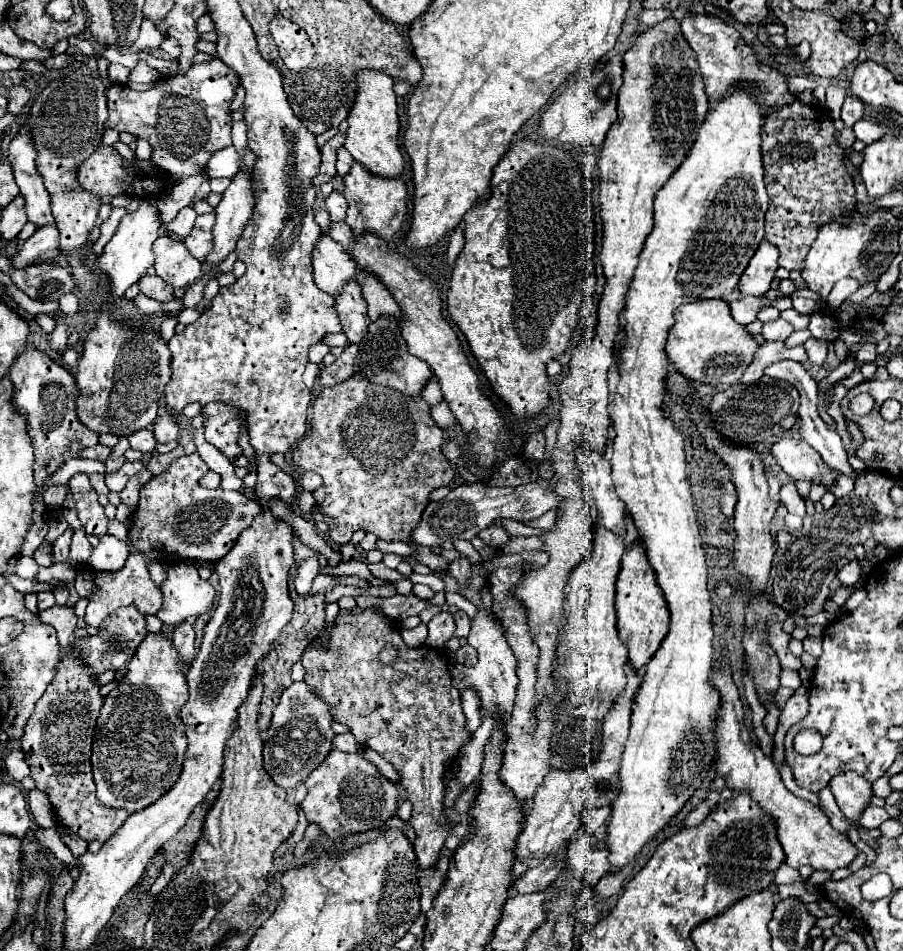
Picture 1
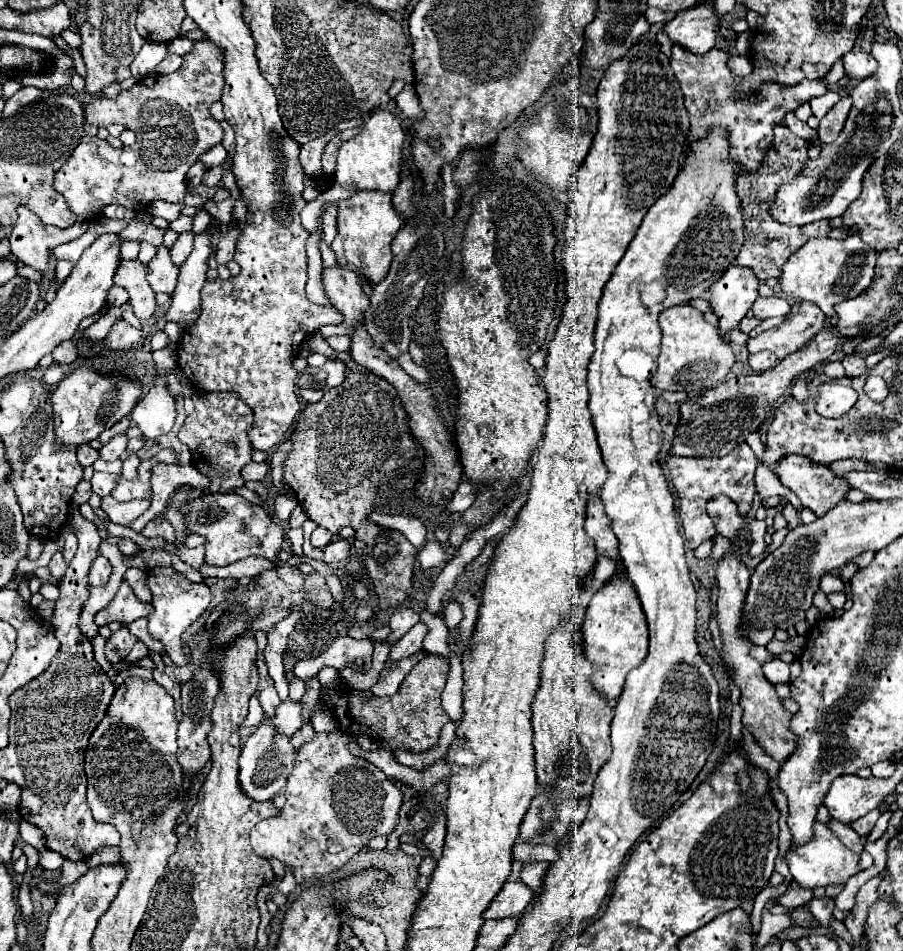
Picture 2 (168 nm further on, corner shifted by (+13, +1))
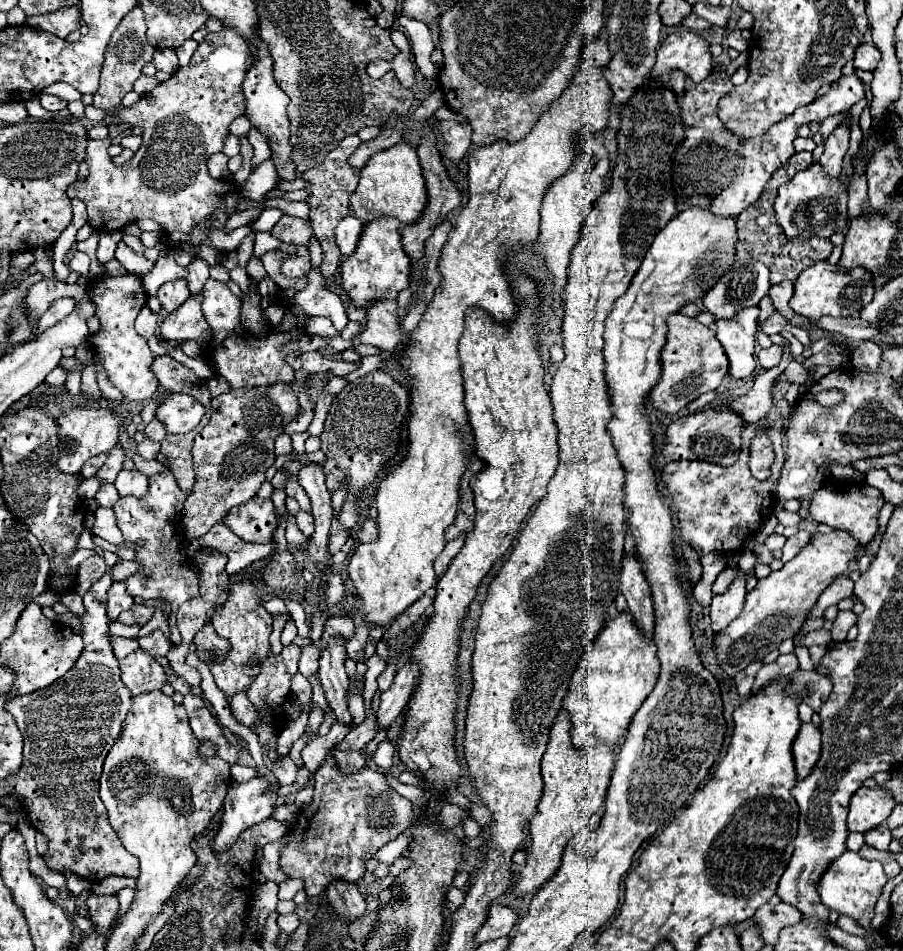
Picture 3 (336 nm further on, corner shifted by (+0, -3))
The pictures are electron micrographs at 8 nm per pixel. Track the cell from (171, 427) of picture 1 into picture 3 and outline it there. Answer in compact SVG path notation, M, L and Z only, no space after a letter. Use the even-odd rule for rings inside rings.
M169 394L159 402L155 418L163 422L167 434L189 434L203 418L203 406L185 394Z

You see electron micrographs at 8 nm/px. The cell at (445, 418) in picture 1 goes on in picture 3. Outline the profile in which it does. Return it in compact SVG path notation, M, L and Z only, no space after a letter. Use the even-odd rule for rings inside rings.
M383 350L378 355L362 357L360 367L357 370L351 372L351 374L345 376L346 381L348 383L354 382L355 380L357 380L357 378L361 378L361 376L379 369L380 365L382 365L382 362L384 360L389 360L393 356L393 354L393 350L391 350L391 352Z

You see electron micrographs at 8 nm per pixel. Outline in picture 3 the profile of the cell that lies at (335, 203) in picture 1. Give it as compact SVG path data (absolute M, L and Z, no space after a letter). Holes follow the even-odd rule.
M347 216L339 222L339 226L335 228L335 240L337 240L337 246L343 256L347 256L355 250L361 230L363 230L363 222L359 222L359 218L355 218L355 216Z

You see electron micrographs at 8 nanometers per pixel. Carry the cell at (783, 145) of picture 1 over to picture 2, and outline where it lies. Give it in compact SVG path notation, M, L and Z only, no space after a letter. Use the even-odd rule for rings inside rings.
M782 124L774 132L774 146L768 150L762 166L758 168L756 174L740 174L736 178L736 194L740 198L740 208L742 208L742 218L744 218L744 246L736 256L736 264L750 268L758 280L768 280L768 278L778 278L782 272L782 264L792 256L800 246L804 246L810 238L826 238L830 234L828 222L814 222L810 226L782 226L778 222L772 222L768 216L770 202L774 202L774 194L782 182L788 182L802 170L804 162L808 160L808 148L810 144L802 138L796 138L790 134L790 130Z

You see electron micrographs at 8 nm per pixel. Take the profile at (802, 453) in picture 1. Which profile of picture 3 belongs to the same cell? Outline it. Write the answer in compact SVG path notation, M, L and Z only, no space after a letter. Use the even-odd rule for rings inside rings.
M831 480L813 494L809 512L817 522L829 524L831 528L849 530L861 544L867 544L877 532L877 514L883 504L883 494L863 480Z

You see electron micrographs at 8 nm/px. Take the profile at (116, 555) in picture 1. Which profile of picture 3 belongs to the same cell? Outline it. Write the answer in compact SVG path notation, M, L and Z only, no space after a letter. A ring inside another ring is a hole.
M113 582L107 594L107 616L109 620L117 620L123 610L129 610L133 604L133 596L127 594L125 582Z

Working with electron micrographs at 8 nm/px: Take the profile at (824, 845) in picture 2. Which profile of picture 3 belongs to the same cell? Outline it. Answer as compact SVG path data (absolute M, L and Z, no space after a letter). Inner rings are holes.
M845 850L839 858L835 858L835 862L831 862L831 866L827 868L827 874L823 874L819 878L817 892L821 896L821 902L827 908L831 908L839 914L847 914L863 928L869 928L875 902L877 902L885 882L887 882L887 876L879 862L869 862L869 860L861 858L857 852Z

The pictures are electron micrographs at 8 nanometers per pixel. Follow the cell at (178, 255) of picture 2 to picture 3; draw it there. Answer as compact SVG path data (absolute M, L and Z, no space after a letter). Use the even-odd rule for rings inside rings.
M195 256L189 266L187 266L187 282L189 282L189 290L191 292L199 292L203 288L203 284L209 278L209 264L207 260Z

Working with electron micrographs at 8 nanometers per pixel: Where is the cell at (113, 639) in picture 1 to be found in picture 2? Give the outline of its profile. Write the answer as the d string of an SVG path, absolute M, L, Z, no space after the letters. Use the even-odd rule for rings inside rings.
M126 626L120 628L120 630L116 630L116 632L112 632L112 638L106 644L106 658L112 664L124 662L128 658L128 654L130 654L134 642L136 642L136 636L132 636Z

